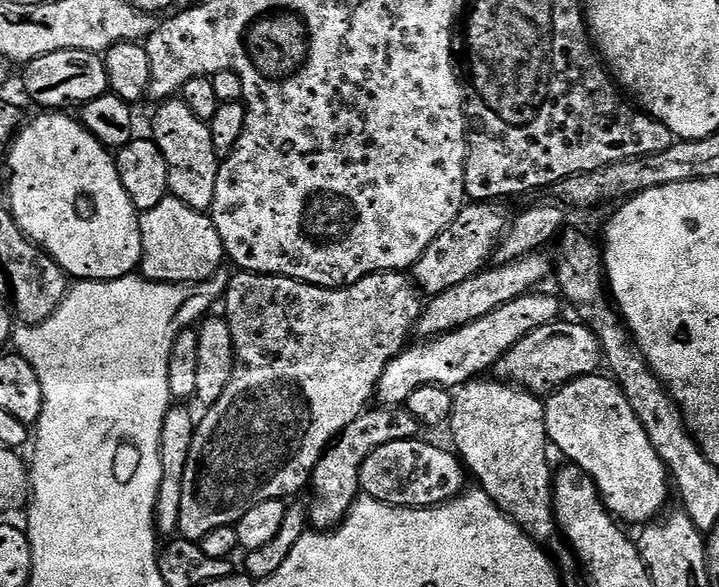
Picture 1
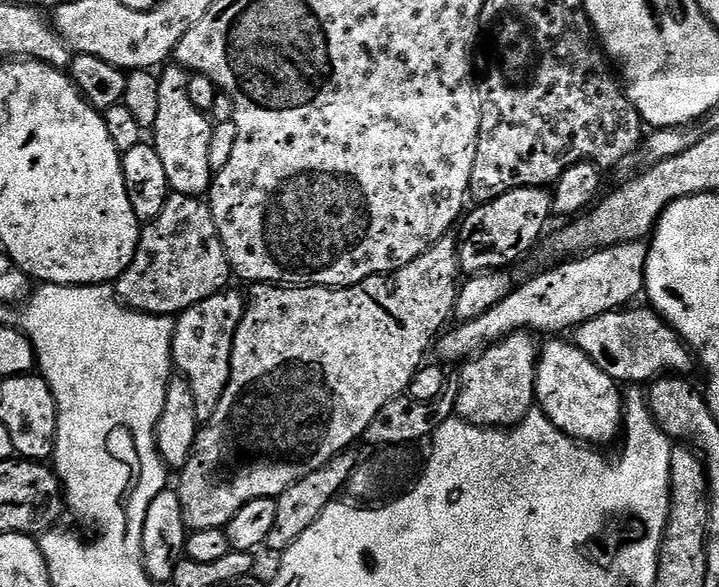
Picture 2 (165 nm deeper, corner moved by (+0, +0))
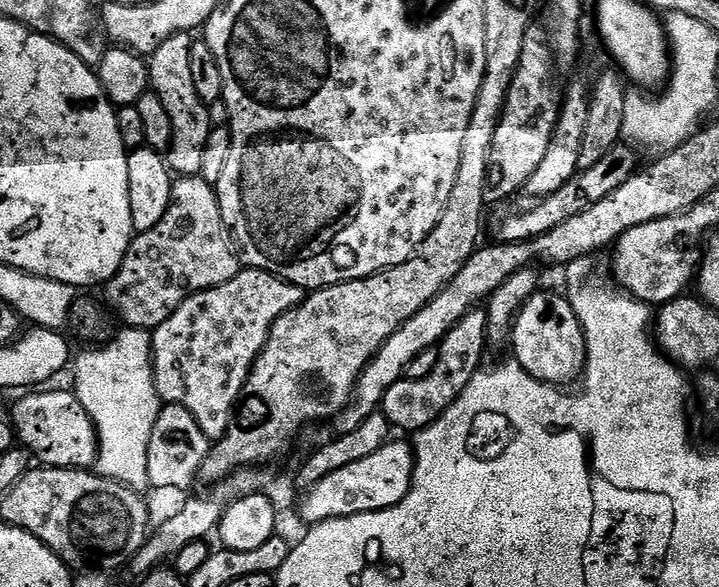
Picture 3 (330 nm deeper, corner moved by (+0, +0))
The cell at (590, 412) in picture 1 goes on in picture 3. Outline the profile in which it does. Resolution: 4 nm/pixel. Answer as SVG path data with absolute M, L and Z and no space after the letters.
M547 290L535 292L522 306L512 328L510 348L516 351L515 363L525 368L534 379L557 386L568 386L571 380L579 381L588 357L584 328L572 309L571 300L567 295L555 296Z

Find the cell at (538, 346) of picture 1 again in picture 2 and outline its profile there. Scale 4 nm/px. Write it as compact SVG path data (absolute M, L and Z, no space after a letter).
M628 306L623 310L607 312L590 322L578 325L574 329L574 342L580 347L582 354L590 357L594 366L598 366L606 374L610 374L610 378L617 382L625 382L624 380L651 382L669 374L688 374L692 364L694 368L694 357L692 351L688 349L688 345L657 312L652 311L651 307L636 307Z

